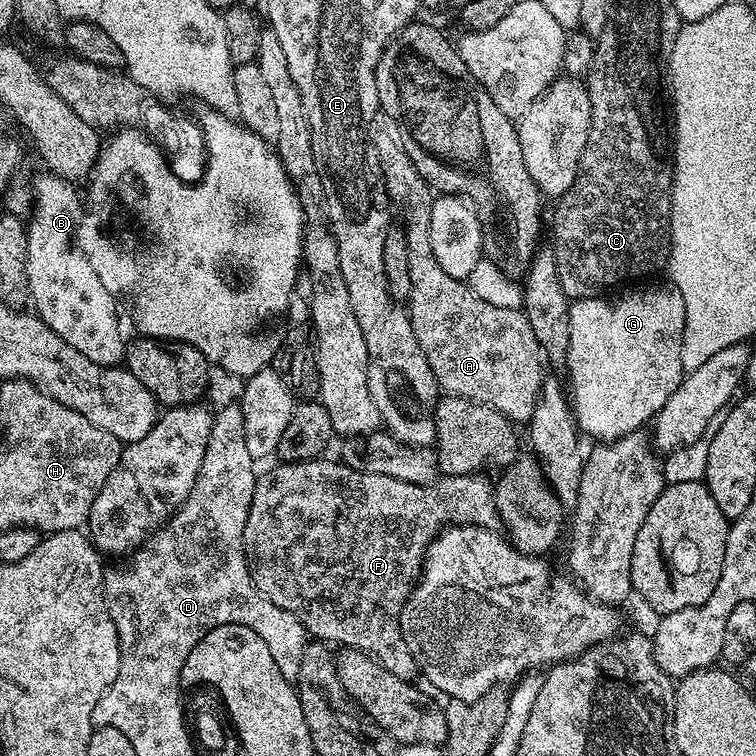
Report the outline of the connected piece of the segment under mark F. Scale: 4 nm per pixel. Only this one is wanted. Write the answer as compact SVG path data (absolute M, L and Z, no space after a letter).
M328 459L299 460L296 464L280 462L277 463L277 468L272 468L269 472L261 471L257 475L254 498L250 502L250 510L246 514L246 530L244 531L244 554L248 557L249 568L252 569L252 580L256 583L256 589L270 602L274 602L274 606L297 616L309 637L323 642L333 640L336 646L357 648L359 652L364 652L367 656L373 657L383 668L390 670L390 674L411 681L412 675L415 677L418 669L416 663L412 660L406 642L400 636L400 611L408 601L408 595L412 592L414 582L420 579L424 564L424 553L428 551L428 545L436 538L438 531L443 526L491 525L493 523L491 520L497 519L493 485L491 483L488 485L483 480L485 477L480 474L441 475L435 484L411 484L410 482L402 482L398 478L386 478L386 474L359 472L350 466L346 466L343 462Z

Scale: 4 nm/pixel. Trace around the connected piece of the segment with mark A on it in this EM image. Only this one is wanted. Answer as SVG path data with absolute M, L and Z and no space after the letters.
M378 111L370 121L370 142L374 142L374 150L378 150L378 162L389 201L393 205L404 204L402 223L406 230L406 251L410 257L410 294L406 301L406 311L412 319L418 346L422 346L422 354L426 354L426 362L430 362L430 370L434 370L434 378L449 396L461 396L490 406L513 422L531 420L534 406L540 396L540 387L544 384L546 364L542 359L538 339L530 328L530 322L519 308L506 309L482 301L465 281L455 280L453 276L446 274L446 270L442 270L442 266L438 266L438 258L430 242L430 214L434 190L425 182L422 174L418 174L410 154L406 154L406 146L402 146L402 126L398 126L398 122L390 118L390 114Z

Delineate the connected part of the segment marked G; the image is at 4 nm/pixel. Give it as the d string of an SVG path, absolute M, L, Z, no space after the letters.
M644 286L633 287L636 288L633 292L624 292L621 296L614 297L613 300L607 300L607 295L597 294L585 300L573 300L569 306L570 344L566 367L568 366L568 376L572 379L570 403L579 431L585 437L593 436L596 442L618 440L621 436L631 436L639 433L643 429L640 427L644 423L647 425L655 417L656 413L662 410L662 406L666 406L670 394L674 394L674 390L678 390L681 380L686 375L682 366L682 338L684 337L684 327L686 326L686 306L682 302L682 294L678 289L671 286L665 286L665 288L640 287Z

